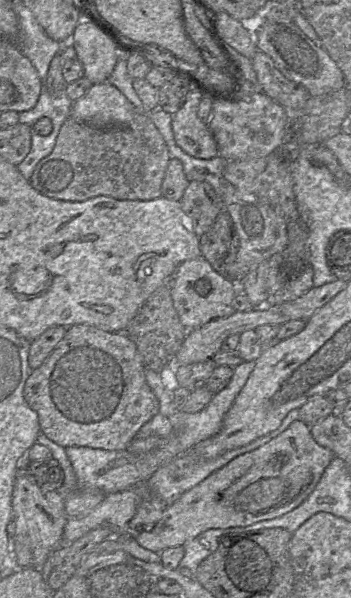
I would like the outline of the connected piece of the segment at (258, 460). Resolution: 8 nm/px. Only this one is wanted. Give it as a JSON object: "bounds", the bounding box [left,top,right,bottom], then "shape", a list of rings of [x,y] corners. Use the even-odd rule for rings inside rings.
{"bounds":[135,420,334,553],"shape":[[[296,420],[268,443],[235,457],[185,492],[167,506],[162,517],[151,530],[140,532],[135,540],[141,547],[161,553],[171,547],[183,546],[187,541],[209,529],[249,526],[256,522],[280,517],[295,509],[312,493],[334,457],[330,449],[319,445],[313,439],[310,426],[303,421]]]}

